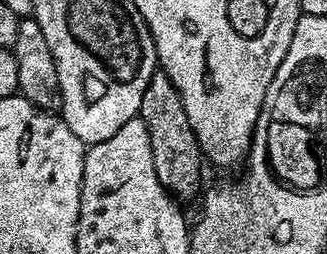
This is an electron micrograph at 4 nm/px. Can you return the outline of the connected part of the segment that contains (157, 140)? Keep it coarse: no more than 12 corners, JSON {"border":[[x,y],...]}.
{"border":[[166,74],[144,88],[138,117],[152,164],[175,199],[196,197],[204,155]]}

